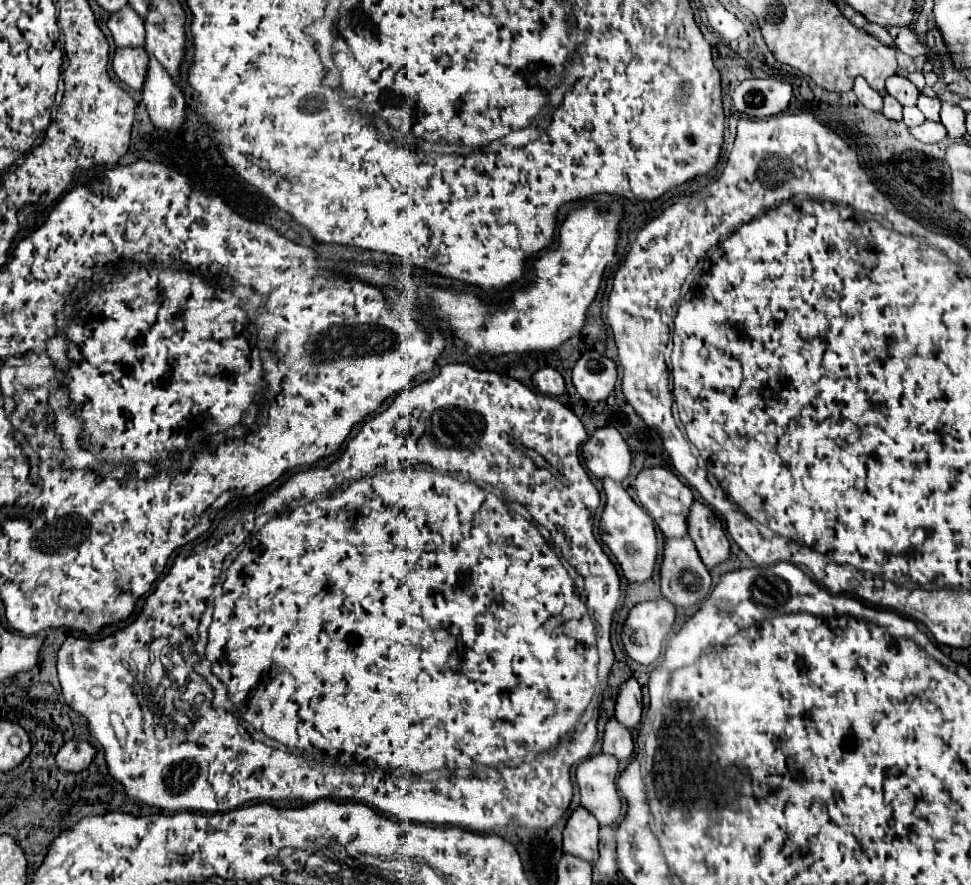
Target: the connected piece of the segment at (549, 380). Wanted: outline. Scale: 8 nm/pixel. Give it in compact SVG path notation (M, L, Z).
M544 367L544 369L540 369L540 371L536 371L534 375L532 375L532 381L534 381L534 385L536 385L536 389L540 391L540 393L544 393L544 395L562 395L564 393L564 379L562 379L562 375L556 371L556 369L552 369L552 367Z

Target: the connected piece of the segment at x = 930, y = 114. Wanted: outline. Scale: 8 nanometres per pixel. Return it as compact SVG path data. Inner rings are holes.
M918 97L918 109L924 113L926 119L930 121L940 121L940 101L936 97Z

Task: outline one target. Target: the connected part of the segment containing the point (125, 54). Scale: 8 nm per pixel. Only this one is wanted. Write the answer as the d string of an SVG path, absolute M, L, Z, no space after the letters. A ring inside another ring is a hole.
M116 47L116 53L112 57L112 69L118 79L124 81L128 87L134 87L136 91L142 89L142 83L146 79L146 67L148 53L144 47Z

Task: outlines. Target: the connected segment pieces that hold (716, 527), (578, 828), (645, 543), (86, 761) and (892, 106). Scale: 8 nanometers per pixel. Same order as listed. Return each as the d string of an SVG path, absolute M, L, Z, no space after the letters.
M694 501L686 515L686 525L688 535L696 543L700 559L708 569L724 563L730 557L730 543L724 535L722 523L708 505Z
M576 807L564 827L564 851L586 861L598 857L598 821L586 807Z
M602 479L604 493L606 493L606 505L602 511L600 519L600 539L608 545L612 555L618 559L622 573L628 581L646 581L654 573L656 565L656 531L654 531L654 521L652 517L634 503L634 499L626 493L626 489L612 481L612 479Z
M70 739L60 747L60 751L56 755L56 765L62 771L78 773L90 765L94 755L96 755L96 747L90 741Z
M884 95L884 109L882 113L892 119L892 121L902 121L902 105L892 97L892 95Z

